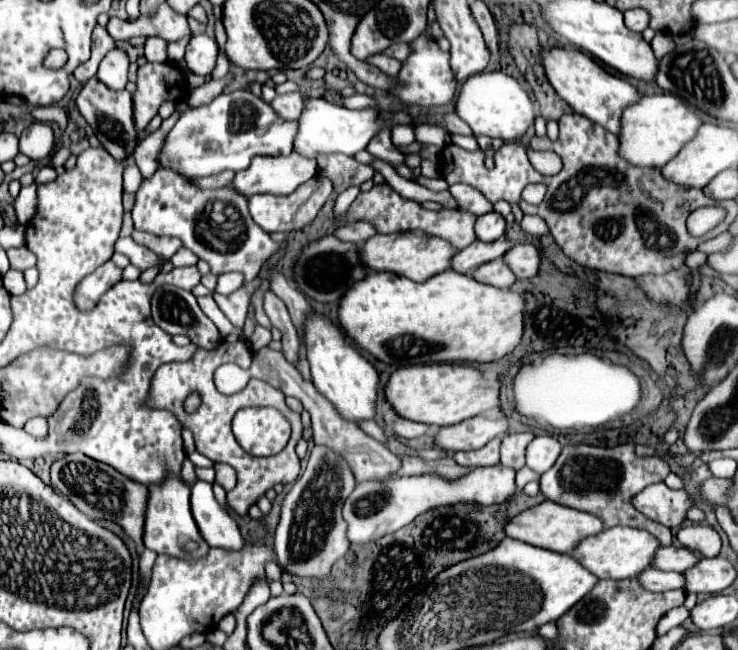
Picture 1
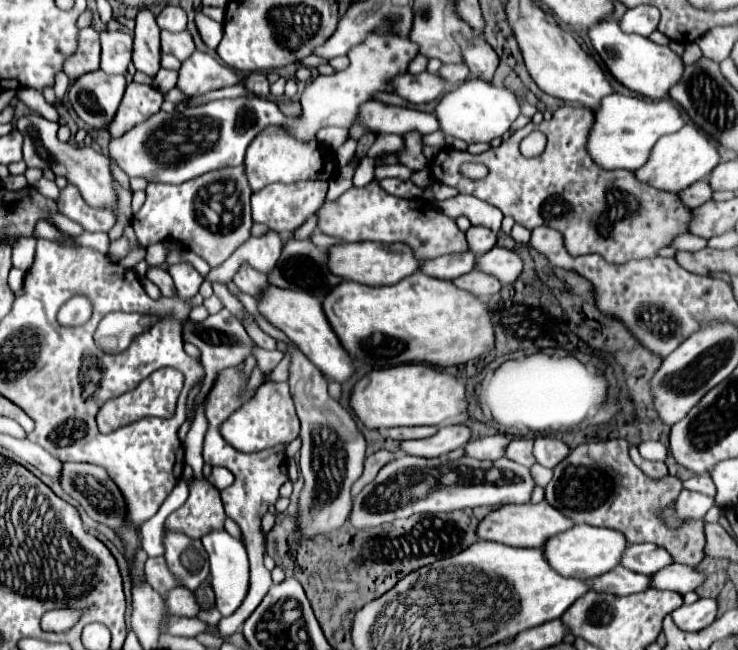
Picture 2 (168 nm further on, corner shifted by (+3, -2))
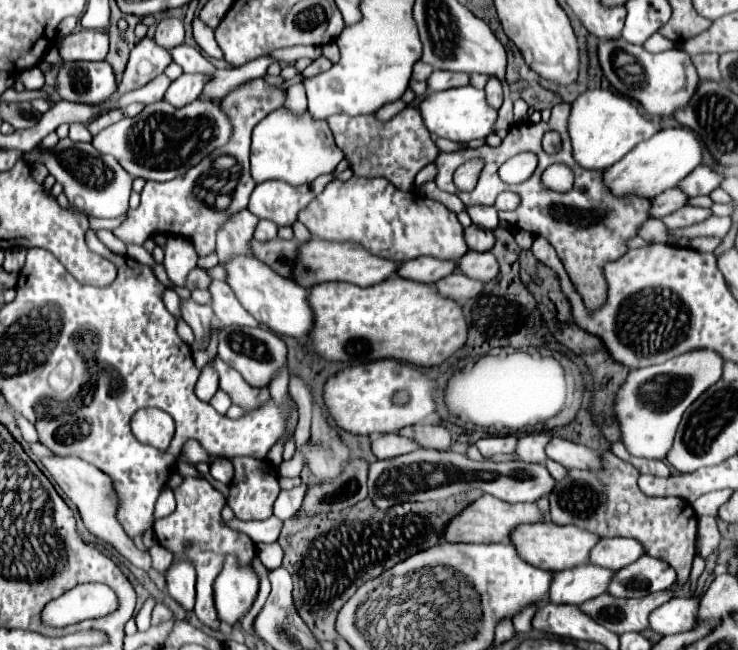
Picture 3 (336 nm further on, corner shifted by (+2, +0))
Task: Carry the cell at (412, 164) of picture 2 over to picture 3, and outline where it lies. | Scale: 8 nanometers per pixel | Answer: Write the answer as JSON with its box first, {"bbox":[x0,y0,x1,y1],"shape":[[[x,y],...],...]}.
{"bbox":[326,105,440,191],"shape":[[[408,105],[390,121],[378,121],[376,115],[334,115],[326,119],[338,149],[344,153],[344,159],[350,163],[350,169],[358,177],[386,177],[402,191],[410,191],[414,187],[416,173],[434,163],[440,155],[440,149],[430,139],[418,109]]]}

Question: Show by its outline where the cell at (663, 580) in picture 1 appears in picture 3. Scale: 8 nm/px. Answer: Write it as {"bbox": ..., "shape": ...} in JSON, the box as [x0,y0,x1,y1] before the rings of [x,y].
{"bbox":[550,563,612,605],"shape":[[[592,563],[572,567],[570,571],[558,571],[554,573],[554,583],[550,585],[550,603],[580,605],[606,593],[612,577],[612,569],[604,569]]]}

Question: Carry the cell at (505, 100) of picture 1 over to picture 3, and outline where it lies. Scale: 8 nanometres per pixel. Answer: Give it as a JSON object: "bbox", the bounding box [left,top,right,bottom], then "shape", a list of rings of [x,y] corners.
{"bbox":[418,85,498,143],"shape":[[[472,85],[446,89],[446,91],[438,91],[438,93],[428,93],[428,97],[424,101],[420,101],[418,111],[422,115],[424,127],[428,127],[428,131],[432,135],[436,133],[436,137],[444,137],[450,141],[460,141],[460,143],[488,137],[492,133],[492,125],[498,115],[496,109],[492,109],[486,103],[484,91],[480,91]]]}

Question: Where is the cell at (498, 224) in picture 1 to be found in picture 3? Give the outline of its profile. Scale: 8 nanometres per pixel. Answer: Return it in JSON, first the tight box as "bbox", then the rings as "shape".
{"bbox":[464,225,494,251],"shape":[[[470,225],[464,229],[464,239],[470,251],[490,251],[494,247],[494,235],[488,229]]]}

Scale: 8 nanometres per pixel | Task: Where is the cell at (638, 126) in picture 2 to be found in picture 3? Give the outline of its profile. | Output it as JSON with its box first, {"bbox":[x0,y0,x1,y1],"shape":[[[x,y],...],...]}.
{"bbox":[568,89,658,169],"shape":[[[592,89],[578,95],[570,109],[568,135],[574,149],[574,161],[586,169],[606,169],[622,159],[640,141],[650,139],[658,131],[658,123],[644,117],[630,99],[606,89]]]}

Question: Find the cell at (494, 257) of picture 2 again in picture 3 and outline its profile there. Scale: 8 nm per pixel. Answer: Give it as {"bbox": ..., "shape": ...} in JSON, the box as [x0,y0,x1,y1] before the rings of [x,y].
{"bbox":[458,251,498,283],"shape":[[[468,251],[466,255],[462,255],[462,259],[458,259],[458,271],[470,279],[486,283],[498,275],[498,261],[490,251],[486,253]]]}

